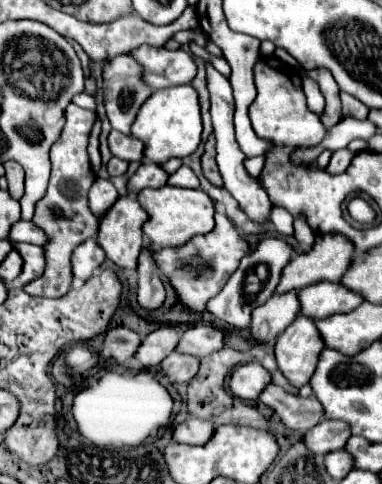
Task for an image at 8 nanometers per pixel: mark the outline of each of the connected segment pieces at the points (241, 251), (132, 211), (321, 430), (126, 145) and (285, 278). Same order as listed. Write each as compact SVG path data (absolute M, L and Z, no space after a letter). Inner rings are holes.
M216 213L214 219L216 227L210 233L194 235L188 243L184 243L184 247L162 247L154 251L154 263L158 271L172 285L178 301L194 313L202 313L206 309L206 301L222 291L228 277L238 269L240 259L252 251L236 227L228 223L224 213Z
M120 197L114 207L104 213L96 241L106 257L120 269L136 269L144 245L142 223L146 219L148 215L132 197Z
M322 419L316 427L304 433L304 443L308 451L316 455L326 455L330 451L342 449L350 437L350 427L344 421L328 421Z
M110 131L108 147L110 147L112 155L118 159L124 159L124 161L142 161L144 159L142 141L134 139L130 135L122 135L120 131Z
M318 235L314 247L308 253L300 253L294 255L290 259L290 263L284 267L282 271L282 279L276 287L276 293L284 293L284 291L300 291L302 287L308 287L312 283L322 283L322 281L330 281L330 283L338 283L340 277L344 275L344 271L348 269L350 257L354 253L354 245L348 237L344 235Z

